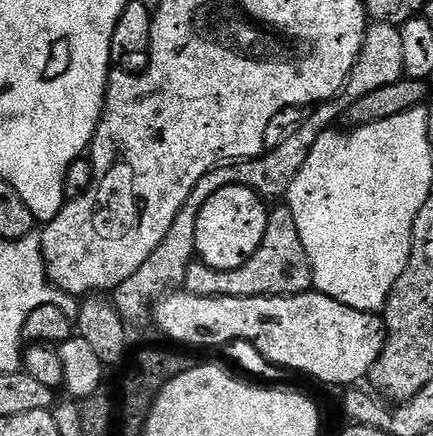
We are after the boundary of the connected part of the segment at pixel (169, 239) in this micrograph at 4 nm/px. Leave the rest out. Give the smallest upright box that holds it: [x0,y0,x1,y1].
[113,21,404,324]

